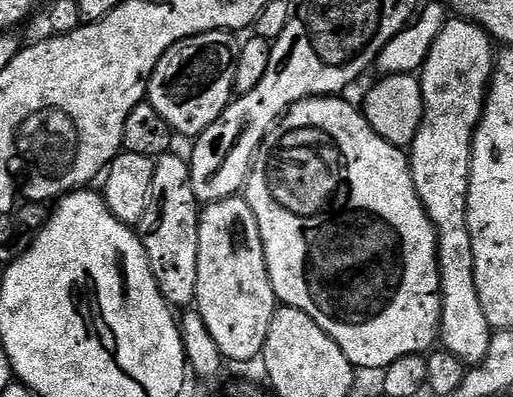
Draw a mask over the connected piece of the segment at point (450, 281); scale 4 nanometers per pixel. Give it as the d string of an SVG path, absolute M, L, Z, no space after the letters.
M454 17L446 24L446 28L436 37L432 49L426 58L426 64L422 66L420 80L423 91L423 119L420 121L419 129L415 134L414 142L408 147L408 158L410 160L410 172L412 181L416 185L416 193L428 213L428 217L434 222L434 227L438 230L438 270L442 272L442 325L440 328L440 343L445 350L452 352L461 363L466 364L467 368L477 368L478 364L484 361L484 357L490 348L490 337L492 328L490 322L484 317L484 309L480 305L480 297L476 293L474 284L474 258L472 257L472 237L468 233L468 221L466 220L466 198L470 188L470 158L472 157L471 145L474 143L474 134L478 124L482 122L482 108L486 106L486 97L490 90L490 80L494 78L496 68L496 48L495 40L489 31L485 31L479 23L472 23L465 17Z

